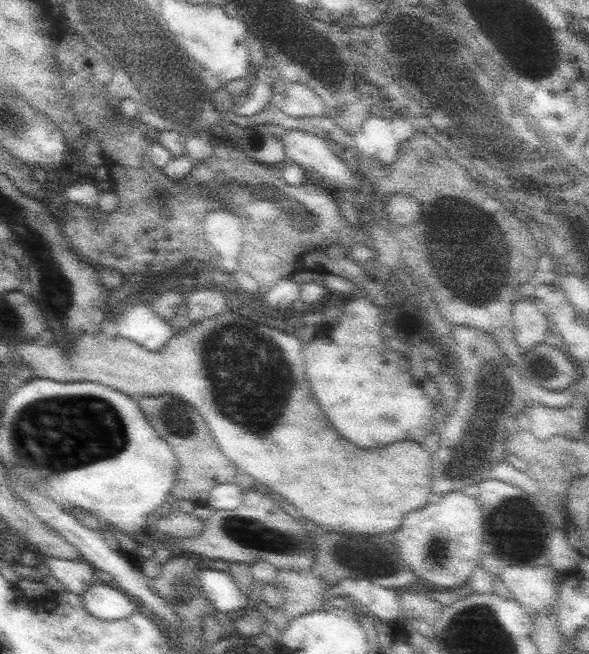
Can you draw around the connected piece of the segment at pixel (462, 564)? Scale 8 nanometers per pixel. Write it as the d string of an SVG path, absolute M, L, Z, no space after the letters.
M455 490L441 496L437 502L405 516L403 524L395 532L395 546L399 558L419 578L421 584L433 588L453 588L469 580L469 574L481 564L483 548L483 512L473 496L465 490Z

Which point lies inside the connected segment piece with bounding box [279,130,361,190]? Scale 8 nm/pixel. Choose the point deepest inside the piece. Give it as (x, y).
(309, 150)

